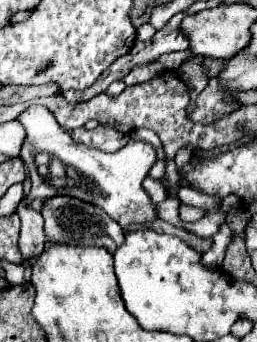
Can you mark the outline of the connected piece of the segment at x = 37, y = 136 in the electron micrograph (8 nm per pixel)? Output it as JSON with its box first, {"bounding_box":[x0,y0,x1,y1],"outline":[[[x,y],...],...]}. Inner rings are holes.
{"bounding_box":[16,105,158,227],"outline":[[[30,105],[26,111],[22,111],[16,121],[26,129],[26,139],[22,143],[20,149],[20,159],[28,169],[28,177],[32,181],[32,197],[38,199],[48,199],[54,195],[70,195],[70,197],[78,197],[82,201],[94,203],[100,209],[104,209],[112,219],[116,219],[120,223],[120,227],[130,227],[130,225],[152,225],[154,221],[158,221],[158,213],[156,213],[156,203],[152,201],[152,197],[146,193],[146,189],[142,187],[142,181],[148,177],[150,169],[156,163],[156,149],[146,143],[146,141],[138,141],[138,139],[130,139],[120,151],[116,153],[104,153],[92,147],[86,147],[84,143],[76,143],[68,131],[64,131],[52,111],[48,111],[42,105]],[[36,153],[48,153],[58,157],[66,167],[72,167],[76,171],[76,175],[80,177],[80,185],[74,187],[52,187],[46,185],[34,165],[34,155]]]}

